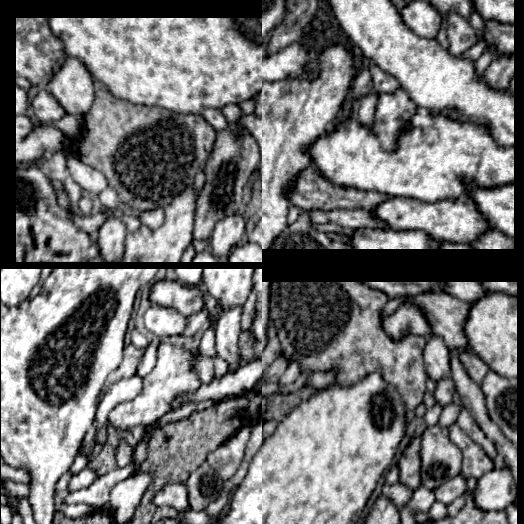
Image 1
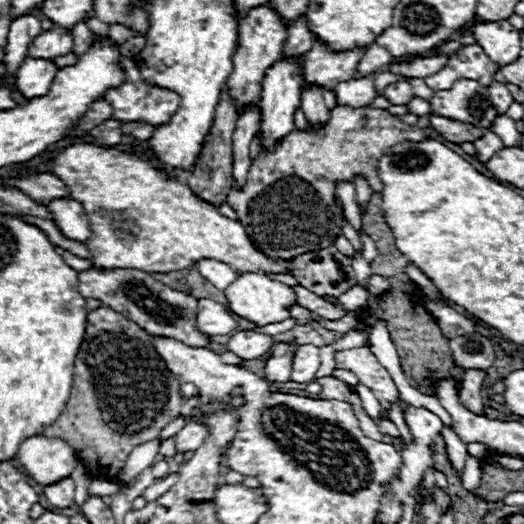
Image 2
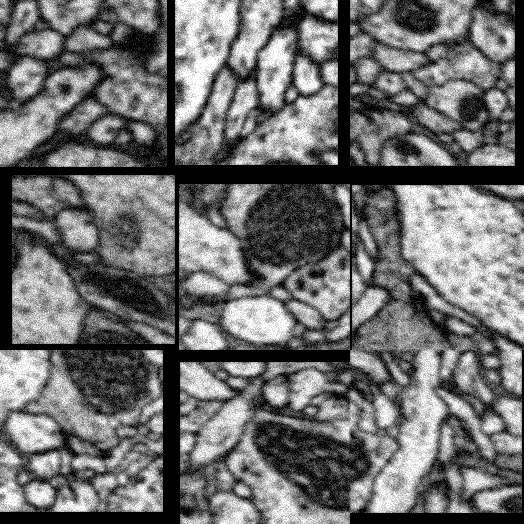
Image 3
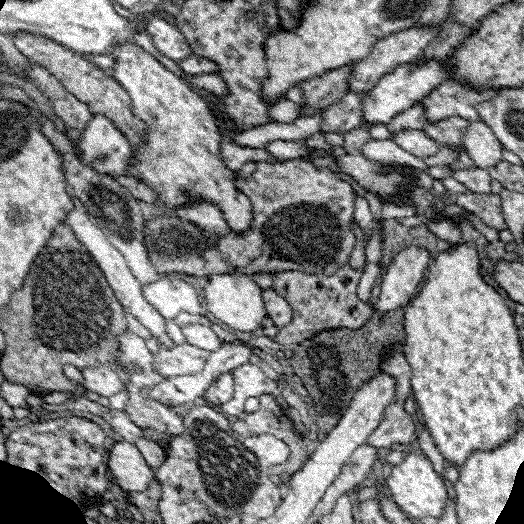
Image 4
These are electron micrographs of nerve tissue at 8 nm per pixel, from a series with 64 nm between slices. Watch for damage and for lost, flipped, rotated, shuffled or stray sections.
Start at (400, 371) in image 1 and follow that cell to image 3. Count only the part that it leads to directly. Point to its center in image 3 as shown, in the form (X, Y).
(284, 202)

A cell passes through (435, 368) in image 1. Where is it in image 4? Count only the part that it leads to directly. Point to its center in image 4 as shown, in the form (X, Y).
(414, 142)

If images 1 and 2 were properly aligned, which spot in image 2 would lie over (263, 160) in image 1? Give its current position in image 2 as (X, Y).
(178, 241)

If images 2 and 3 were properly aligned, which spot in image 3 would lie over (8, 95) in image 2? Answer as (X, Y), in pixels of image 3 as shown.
(2, 94)

